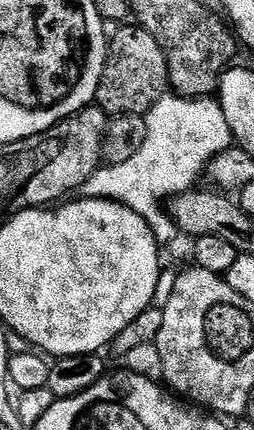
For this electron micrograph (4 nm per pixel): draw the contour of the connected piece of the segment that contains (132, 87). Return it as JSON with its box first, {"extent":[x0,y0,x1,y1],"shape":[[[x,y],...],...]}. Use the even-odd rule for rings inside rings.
{"extent":[97,24,172,116],"shape":[[[122,24],[113,31],[108,42],[106,67],[98,85],[97,105],[110,116],[147,115],[159,98],[167,93],[172,82],[172,62],[167,51],[144,27]]]}

